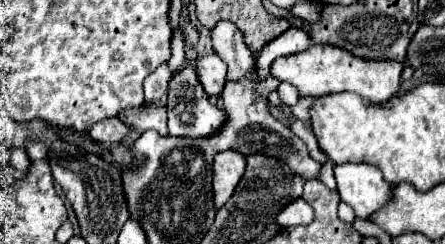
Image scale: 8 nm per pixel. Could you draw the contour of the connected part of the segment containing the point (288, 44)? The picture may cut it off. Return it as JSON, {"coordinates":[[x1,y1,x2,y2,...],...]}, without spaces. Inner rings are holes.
{"coordinates":[[288,28,284,34,280,34,278,38,274,38,272,42,268,42,264,46,264,50,260,52,258,66,260,66,260,78,265,78,268,74,268,68,272,64,272,60,280,58,280,56,290,56,290,54,298,54,302,50,306,50,310,46,310,38,308,34,304,36,304,30,300,28]]}

